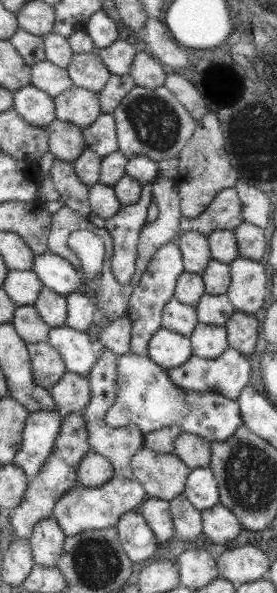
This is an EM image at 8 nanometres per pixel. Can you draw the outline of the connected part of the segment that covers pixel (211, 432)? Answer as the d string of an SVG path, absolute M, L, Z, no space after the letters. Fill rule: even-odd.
M129 351L118 356L116 365L119 388L113 406L104 416L104 421L110 427L134 424L144 436L152 430L177 425L182 432L201 436L211 443L225 441L242 424L237 402L215 392L177 388L168 379L166 369L153 364L147 355L137 356Z

